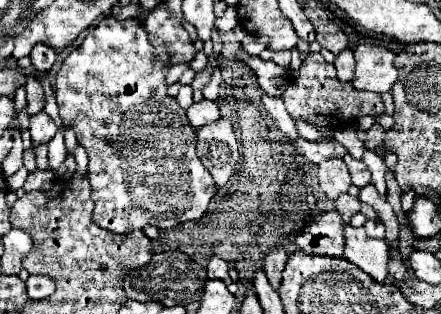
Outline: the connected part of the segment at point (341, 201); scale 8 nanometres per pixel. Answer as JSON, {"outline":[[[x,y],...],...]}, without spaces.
{"outline":[[[344,193],[334,201],[334,209],[340,213],[344,223],[350,223],[350,217],[360,211],[360,201],[358,197],[350,197],[348,193]]]}

